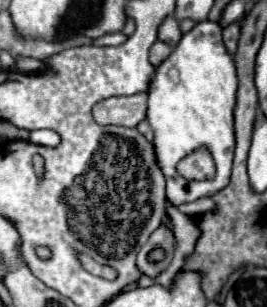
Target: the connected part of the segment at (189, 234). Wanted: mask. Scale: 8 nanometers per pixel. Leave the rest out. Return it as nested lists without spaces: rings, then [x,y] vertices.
[[[166,199],[165,201],[165,211],[166,214],[171,217],[173,221],[173,231],[175,231],[175,241],[177,241],[177,249],[175,249],[175,257],[171,261],[171,265],[157,277],[148,277],[143,275],[138,281],[139,287],[151,287],[151,285],[163,285],[167,287],[175,273],[183,267],[187,255],[193,251],[195,247],[195,241],[197,237],[201,235],[199,233],[199,227],[197,227],[197,221],[193,221],[191,217],[187,217],[185,213],[181,213],[177,207],[173,207],[171,203]]]

